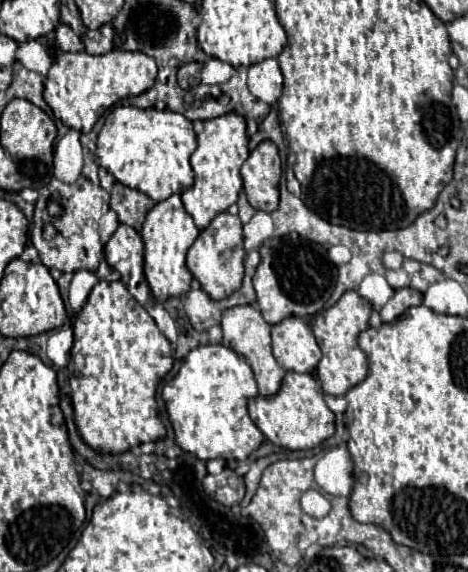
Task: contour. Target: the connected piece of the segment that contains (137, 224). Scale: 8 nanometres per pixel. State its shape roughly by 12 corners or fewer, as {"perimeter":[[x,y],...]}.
{"perimeter":[[114,184],[110,208],[140,230],[154,206],[146,194]]}

